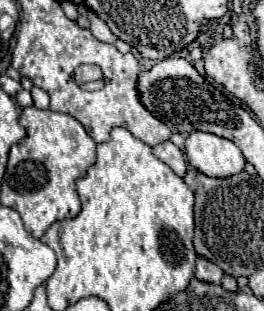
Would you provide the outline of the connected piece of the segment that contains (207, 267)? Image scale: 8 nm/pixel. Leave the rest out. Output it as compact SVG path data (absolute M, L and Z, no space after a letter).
M198 258L196 264L196 278L208 284L220 284L222 280L222 270L218 266L214 266L212 262L208 262L206 258Z

